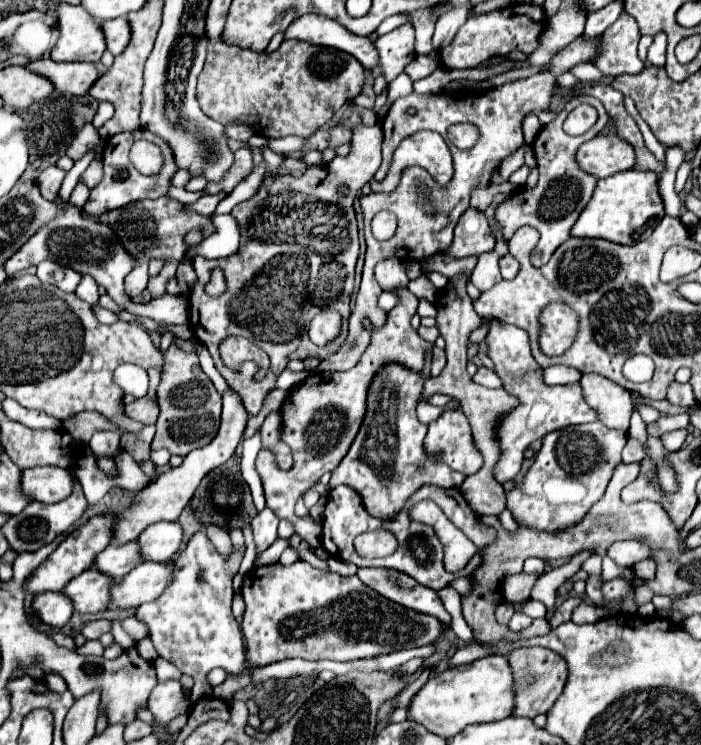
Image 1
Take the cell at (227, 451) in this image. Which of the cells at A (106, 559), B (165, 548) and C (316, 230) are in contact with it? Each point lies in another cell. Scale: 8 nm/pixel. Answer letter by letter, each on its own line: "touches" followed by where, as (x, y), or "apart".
A: touches (125, 543)
B: touches (154, 524)
C: touches (242, 399)

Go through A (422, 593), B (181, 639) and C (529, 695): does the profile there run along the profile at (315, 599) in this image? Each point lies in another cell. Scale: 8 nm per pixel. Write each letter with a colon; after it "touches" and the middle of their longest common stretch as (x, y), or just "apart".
A: touches (397, 602)
B: touches (331, 659)
C: apart

